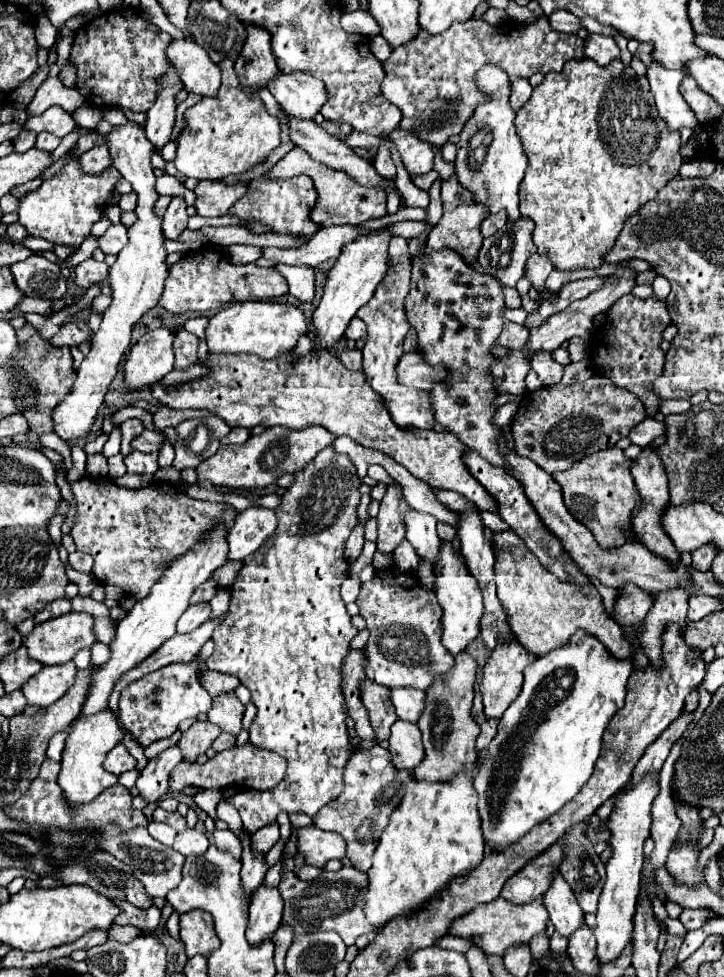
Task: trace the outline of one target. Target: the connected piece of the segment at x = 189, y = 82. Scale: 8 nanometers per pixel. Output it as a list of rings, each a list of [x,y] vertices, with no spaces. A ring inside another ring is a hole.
[[[172,41],[166,55],[174,63],[186,91],[216,97],[220,89],[220,67],[210,61],[200,45],[194,41]]]

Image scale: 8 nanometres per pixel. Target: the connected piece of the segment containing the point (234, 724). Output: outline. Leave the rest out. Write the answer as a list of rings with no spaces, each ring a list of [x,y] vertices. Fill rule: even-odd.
[[[236,695],[214,697],[214,705],[208,711],[208,721],[218,725],[222,731],[238,735],[242,731],[242,717],[246,707],[238,701]]]

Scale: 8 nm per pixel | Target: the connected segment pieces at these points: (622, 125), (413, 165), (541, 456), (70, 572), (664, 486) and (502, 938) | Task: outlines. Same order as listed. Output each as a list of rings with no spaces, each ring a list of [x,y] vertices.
[[[582,59],[582,61],[572,61],[566,63],[564,69],[560,73],[550,73],[544,77],[544,81],[534,87],[534,93],[530,97],[530,101],[516,113],[516,131],[522,139],[522,145],[526,149],[528,155],[528,169],[526,175],[520,183],[520,213],[528,219],[532,219],[536,223],[534,227],[534,245],[538,247],[538,253],[548,257],[548,261],[554,265],[554,269],[558,271],[578,271],[578,269],[598,269],[604,263],[604,255],[614,247],[616,237],[620,235],[624,223],[636,215],[636,211],[640,211],[640,207],[644,203],[648,203],[650,199],[656,197],[656,193],[678,175],[678,169],[682,165],[682,155],[680,155],[680,133],[676,131],[668,131],[664,119],[660,119],[660,115],[656,115],[656,107],[654,107],[654,99],[650,95],[650,87],[648,87],[648,79],[646,77],[638,77],[634,73],[634,69],[630,69],[628,65],[624,65],[620,59],[612,61],[606,67],[600,67],[598,63],[594,63],[592,59]]]
[[[400,127],[390,133],[390,139],[394,143],[398,143],[396,147],[398,147],[400,159],[402,159],[402,163],[410,175],[424,175],[424,173],[432,171],[434,149],[428,147],[428,143],[420,141],[410,131],[404,131]]]
[[[594,375],[584,383],[576,383],[576,385],[568,385],[568,387],[558,383],[556,387],[542,387],[538,391],[524,393],[524,397],[518,405],[518,413],[512,419],[512,435],[514,435],[514,443],[516,443],[516,453],[520,457],[532,459],[546,473],[556,473],[556,471],[564,471],[564,469],[572,467],[576,461],[580,461],[596,451],[616,445],[622,437],[628,437],[630,429],[636,427],[644,419],[646,419],[646,411],[636,395],[632,395],[626,389],[616,387],[608,377]]]
[[[70,566],[66,567],[66,575],[70,582],[76,583],[79,589],[79,595],[82,597],[90,596],[92,589],[97,585],[96,579],[92,574],[78,572]]]
[[[642,449],[640,457],[632,463],[632,477],[636,481],[636,487],[638,487],[638,493],[644,501],[642,509],[636,511],[634,519],[632,519],[632,531],[638,539],[640,545],[648,547],[648,551],[660,555],[662,559],[668,559],[668,563],[676,565],[680,561],[680,553],[676,551],[672,539],[668,539],[668,535],[664,533],[664,527],[662,527],[662,517],[664,517],[664,511],[670,503],[670,493],[668,493],[668,479],[666,479],[666,471],[662,467],[662,461],[656,457],[656,451],[650,451],[650,449]]]
[[[498,897],[490,903],[484,903],[480,907],[476,907],[474,911],[470,911],[468,915],[456,919],[452,923],[450,935],[458,935],[464,939],[472,939],[476,945],[480,945],[488,955],[498,955],[504,957],[504,953],[510,947],[516,945],[530,945],[532,937],[546,931],[548,925],[548,909],[544,907],[542,897],[534,899],[532,903],[526,905],[516,905],[516,903],[508,903],[506,899]]]

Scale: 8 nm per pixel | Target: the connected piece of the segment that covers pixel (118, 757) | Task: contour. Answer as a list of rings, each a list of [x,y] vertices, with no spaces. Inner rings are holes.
[[[118,743],[118,745],[108,753],[108,757],[106,757],[106,761],[104,761],[104,769],[110,771],[110,773],[114,773],[114,775],[120,775],[120,773],[130,771],[130,769],[134,769],[134,767],[136,767],[136,759],[128,753],[128,749],[126,749],[122,743]]]

